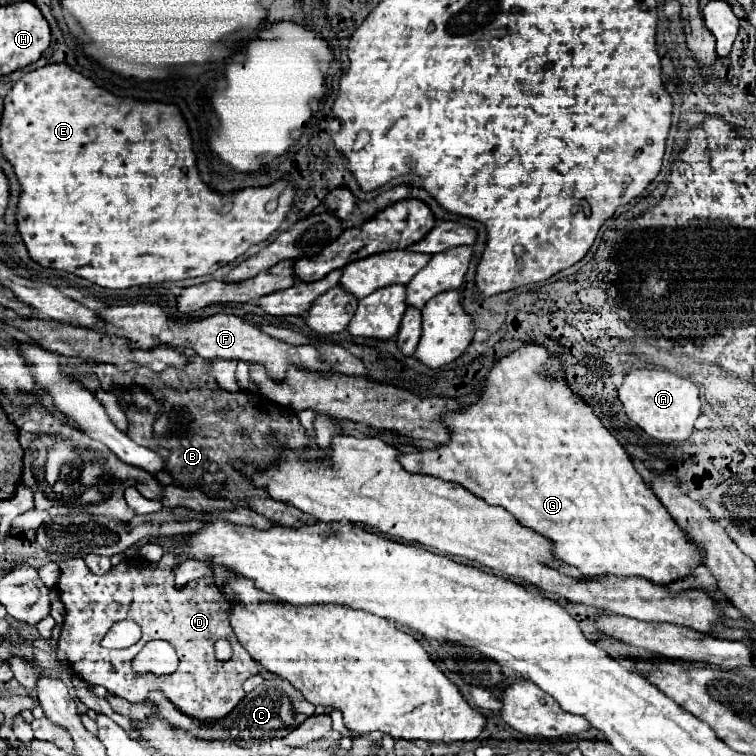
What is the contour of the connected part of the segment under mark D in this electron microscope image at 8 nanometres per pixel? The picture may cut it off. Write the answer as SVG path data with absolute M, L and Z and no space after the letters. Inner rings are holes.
M164 554L158 564L124 560L110 572L96 576L88 570L82 558L58 562L58 594L66 606L66 620L58 640L58 648L68 654L72 670L92 686L104 686L110 694L116 694L132 704L146 702L150 692L160 690L182 714L202 722L218 722L226 718L236 704L244 698L244 680L258 674L256 662L238 644L228 620L230 604L226 596L216 588L214 578L202 578L188 582L186 586L174 584L172 566L176 558ZM118 620L134 620L142 628L142 638L124 650L108 650L100 646L100 640ZM228 638L234 656L228 662L214 658L214 642ZM150 640L166 640L178 654L178 670L170 676L144 674L136 676L130 668L132 658Z

